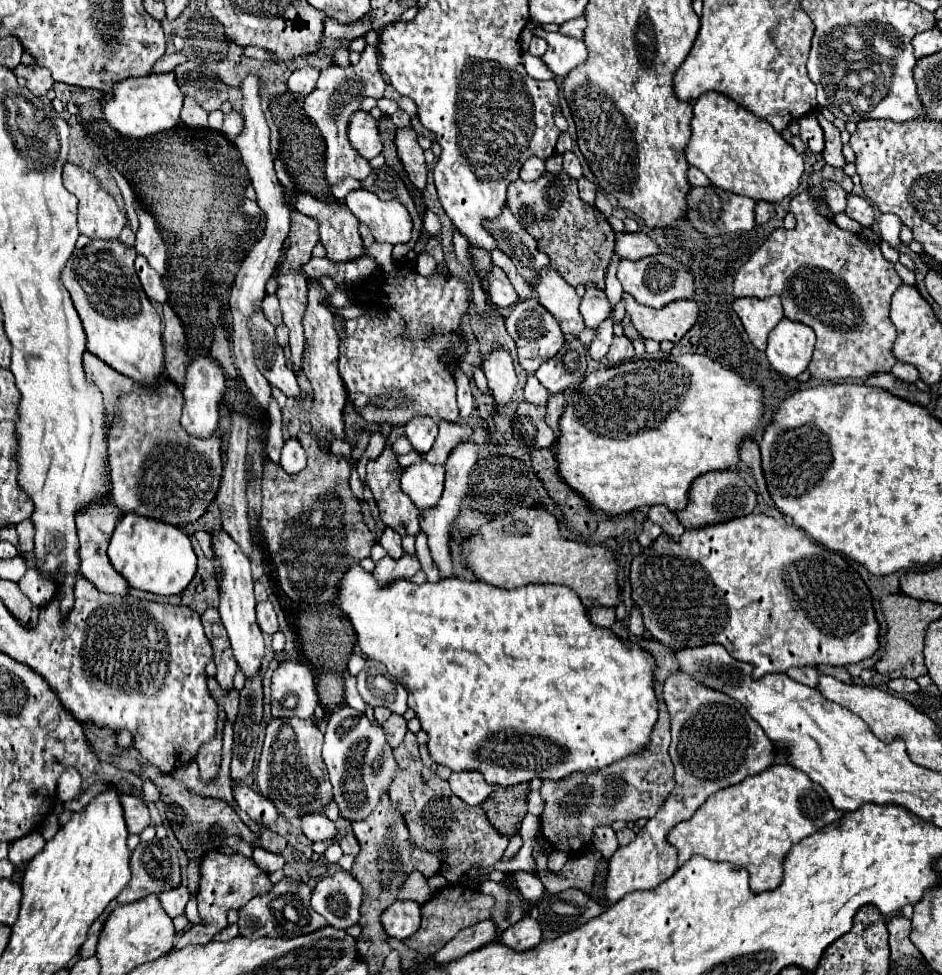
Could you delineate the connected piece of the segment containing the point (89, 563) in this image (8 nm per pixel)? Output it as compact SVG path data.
M101 501L91 505L87 511L79 513L77 517L77 533L79 533L79 555L81 555L81 575L91 581L95 585L95 589L99 589L101 593L111 593L111 595L121 595L127 597L129 593L129 585L127 581L113 569L109 557L107 557L107 547L113 535L113 529L117 525L119 519L119 511L109 503L109 501Z

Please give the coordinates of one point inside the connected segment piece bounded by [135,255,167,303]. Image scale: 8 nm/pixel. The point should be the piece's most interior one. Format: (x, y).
(151, 280)

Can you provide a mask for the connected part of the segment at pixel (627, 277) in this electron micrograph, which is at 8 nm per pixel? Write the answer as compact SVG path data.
M659 253L659 255L649 255L639 261L631 259L621 259L619 269L617 269L617 279L623 285L623 291L633 295L633 299L641 305L653 307L653 309L663 309L665 305L679 301L679 299L693 299L695 297L695 277L691 271L687 271L681 261L673 259L671 255Z

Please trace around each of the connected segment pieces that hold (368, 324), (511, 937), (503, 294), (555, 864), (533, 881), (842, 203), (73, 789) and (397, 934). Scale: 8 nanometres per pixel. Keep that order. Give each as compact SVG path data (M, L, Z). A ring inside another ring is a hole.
M395 259L395 281L387 283L387 275L381 271L371 277L371 285L351 285L349 291L353 299L363 307L377 307L377 297L383 313L383 319L361 315L357 319L339 321L335 317L335 331L339 335L339 375L343 379L347 397L355 411L367 423L391 423L393 429L405 427L411 419L419 415L431 417L435 423L459 421L459 409L455 401L455 371L459 369L461 359L467 353L467 337L461 333L461 319L469 313L471 289L465 281L453 275L441 275L435 271L431 277L423 277L401 265L401 259Z
M523 917L523 921L517 921L511 929L507 929L499 943L507 945L509 949L515 949L515 951L527 951L527 949L533 949L541 943L541 929L539 929L539 923L531 917Z
M491 269L491 301L497 305L497 307L501 307L501 309L505 309L505 307L513 307L517 301L519 301L519 297L517 297L517 291L513 289L513 285L509 283L509 279L507 279L507 275L501 271L501 269Z
M553 849L553 851L551 851L551 855L549 855L549 869L551 869L553 873L559 873L559 871L561 871L561 867L567 863L567 859L569 859L569 855L567 855L567 853Z
M517 871L513 873L513 881L519 889L519 893L523 897L527 897L529 901L537 901L541 897L541 893L545 893L543 883L533 875L533 873L525 873L525 871Z
M823 185L827 189L827 203L831 207L831 211L837 215L837 213L843 213L845 207L847 207L847 193L843 189L839 189L837 185Z
M67 767L57 781L57 797L61 801L69 801L75 799L79 791L81 791L81 775L73 767Z
M397 901L383 913L381 921L389 937L405 941L419 929L419 905L415 901Z

